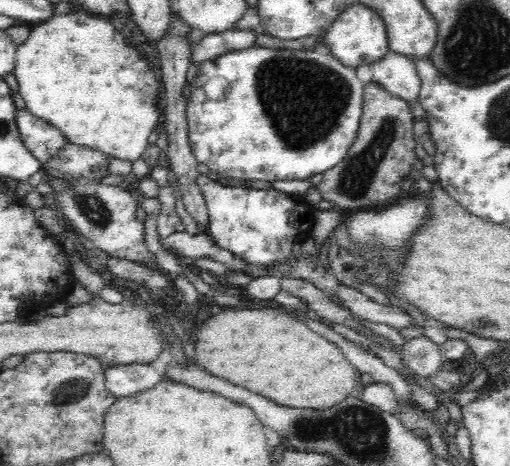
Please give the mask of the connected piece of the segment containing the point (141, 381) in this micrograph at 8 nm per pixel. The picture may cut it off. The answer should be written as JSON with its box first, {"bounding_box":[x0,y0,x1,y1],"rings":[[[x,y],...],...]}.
{"bounding_box":[105,364,163,398],"rings":[[[150,364],[112,365],[105,370],[106,389],[117,398],[152,389],[163,379]]]}

